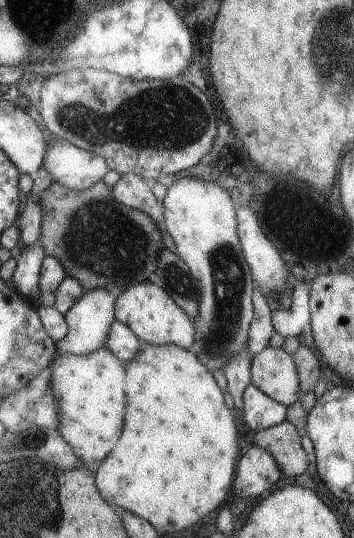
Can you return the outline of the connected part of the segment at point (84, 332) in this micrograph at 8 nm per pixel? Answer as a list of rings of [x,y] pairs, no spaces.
[[[104,288],[84,291],[77,300],[74,300],[72,307],[63,315],[67,323],[67,332],[61,340],[56,342],[57,349],[53,359],[61,353],[84,355],[104,346],[109,335],[110,324],[116,319],[114,317],[115,301],[116,299]]]

